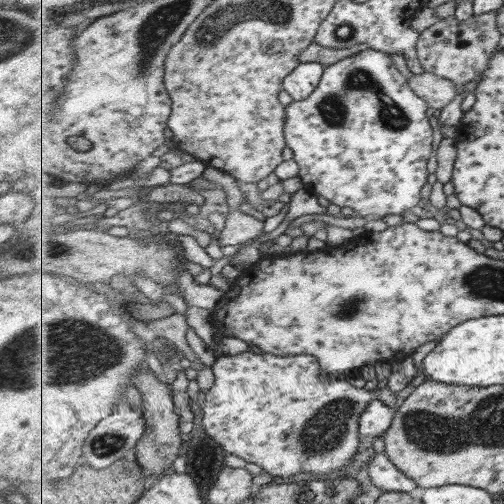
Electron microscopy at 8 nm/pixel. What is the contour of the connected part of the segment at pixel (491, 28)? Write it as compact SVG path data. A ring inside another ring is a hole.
M491 11L473 15L467 20L455 17L443 19L420 33L418 39L418 56L424 73L441 76L458 86L482 77L488 70L489 61L499 49L501 32L497 28L497 12Z

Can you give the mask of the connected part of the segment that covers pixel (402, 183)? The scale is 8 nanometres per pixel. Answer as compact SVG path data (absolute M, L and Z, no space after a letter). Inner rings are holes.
M367 48L349 58L344 58L336 64L326 68L321 83L313 95L307 100L295 101L286 106L287 112L287 126L286 126L286 138L287 146L292 150L293 158L299 163L301 172L301 181L305 188L310 189L315 194L323 196L326 200L336 204L340 208L349 206L355 214L360 217L377 215L385 217L387 215L402 215L403 212L411 210L413 206L419 204L421 200L421 190L423 186L427 184L427 176L429 176L429 170L427 170L427 164L429 164L429 158L433 156L433 144L435 144L435 128L431 126L431 120L429 120L429 103L423 100L423 97L419 96L413 88L409 80L395 68L393 60L389 52L381 52L381 50L373 50Z

